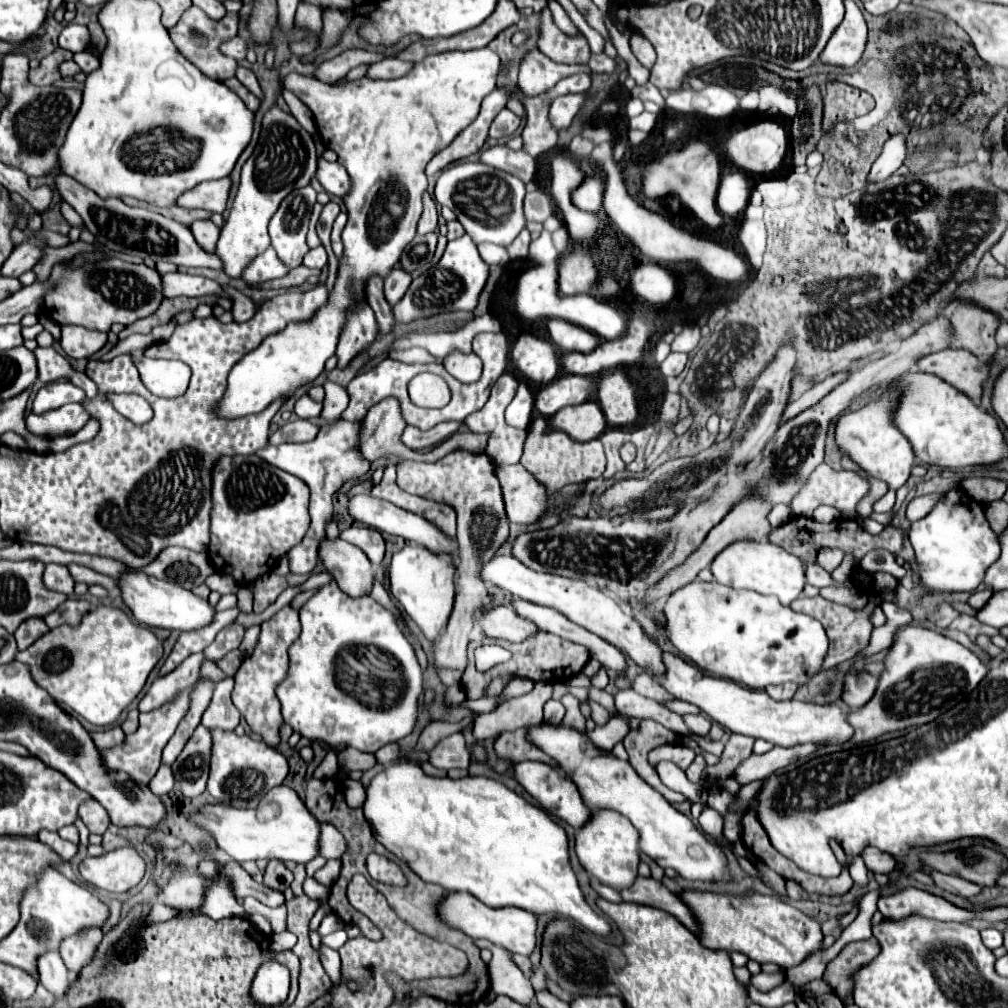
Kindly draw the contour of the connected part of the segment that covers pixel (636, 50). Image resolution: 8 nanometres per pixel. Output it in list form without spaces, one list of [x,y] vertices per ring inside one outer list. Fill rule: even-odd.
[[[632,33],[630,37],[630,47],[632,47],[632,53],[636,55],[636,59],[646,67],[646,69],[652,69],[652,65],[656,63],[656,51],[652,47],[652,43],[648,39],[644,39],[642,35],[638,33]]]

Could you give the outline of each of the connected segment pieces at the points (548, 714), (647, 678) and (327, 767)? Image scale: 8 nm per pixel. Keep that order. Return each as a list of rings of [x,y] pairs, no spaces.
[[[550,699],[544,705],[544,721],[548,721],[548,723],[560,723],[564,719],[564,713],[566,713],[564,705],[556,699]]]
[[[638,675],[634,679],[634,691],[644,695],[644,697],[650,697],[650,699],[656,699],[656,701],[668,701],[668,699],[674,699],[670,693],[666,693],[664,689],[658,687],[658,683],[652,679],[652,675]]]
[[[343,745],[332,747],[320,765],[315,769],[313,777],[317,779],[326,779],[336,775],[339,770],[337,753],[344,749],[345,746]]]

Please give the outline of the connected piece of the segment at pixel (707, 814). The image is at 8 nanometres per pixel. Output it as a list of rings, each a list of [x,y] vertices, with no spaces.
[[[704,807],[698,823],[700,823],[700,829],[702,829],[708,837],[720,837],[720,835],[722,835],[724,819],[722,819],[722,815],[720,815],[718,811],[714,811],[714,809],[710,809],[710,807]]]

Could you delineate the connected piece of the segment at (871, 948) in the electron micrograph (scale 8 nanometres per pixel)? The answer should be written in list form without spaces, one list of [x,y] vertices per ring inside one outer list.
[[[870,937],[866,941],[856,941],[848,943],[836,959],[832,959],[826,967],[824,979],[834,987],[836,995],[844,997],[852,993],[852,979],[850,975],[860,969],[864,963],[872,961],[880,953],[880,945],[876,937]]]

